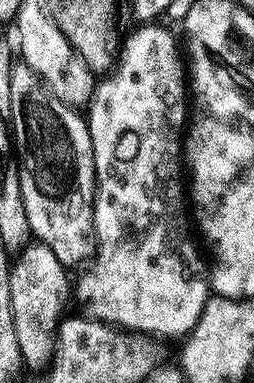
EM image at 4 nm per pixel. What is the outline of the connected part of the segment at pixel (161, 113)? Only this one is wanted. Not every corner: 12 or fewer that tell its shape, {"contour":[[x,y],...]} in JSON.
{"contour":[[127,33],[86,105],[83,315],[184,338],[210,298],[182,176],[186,64]]}

